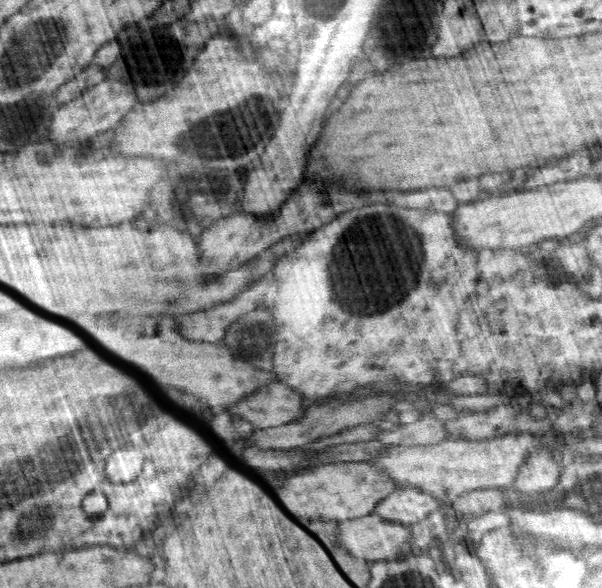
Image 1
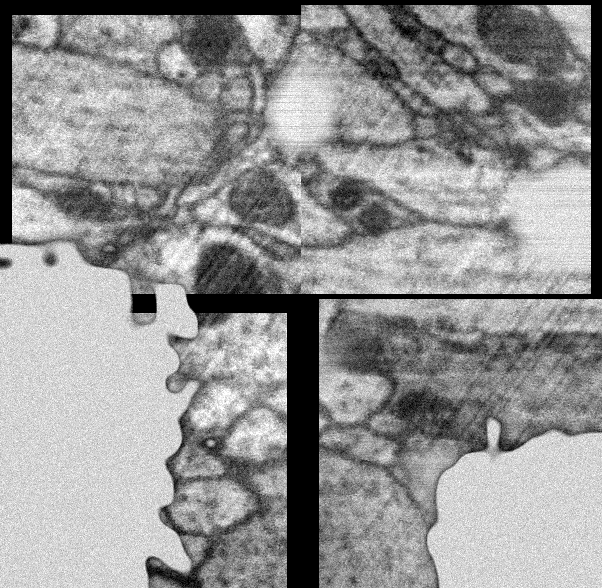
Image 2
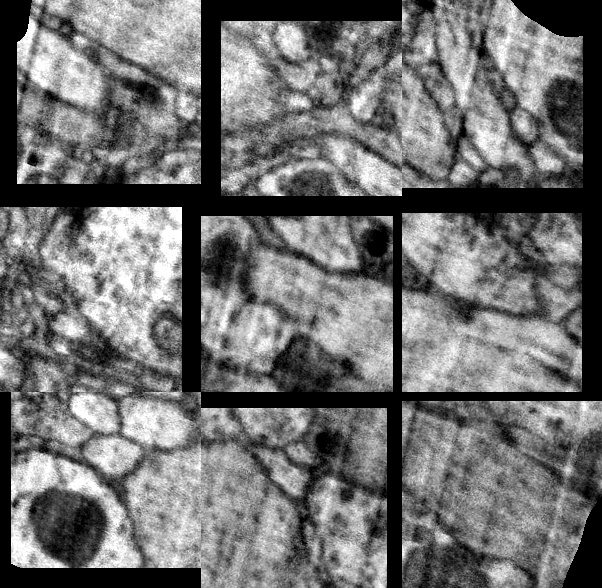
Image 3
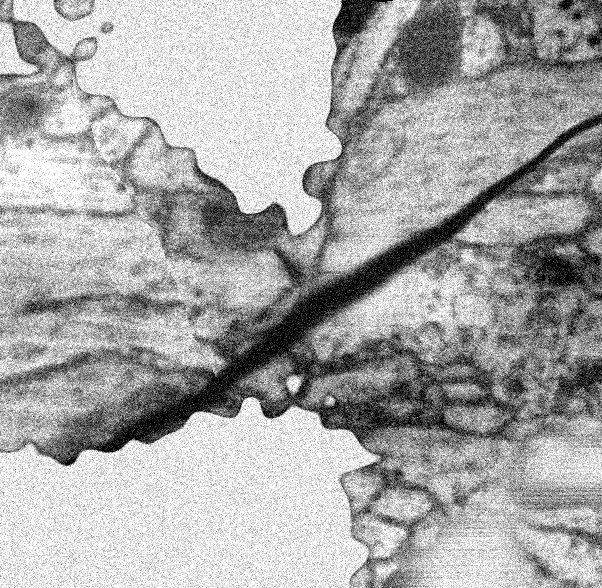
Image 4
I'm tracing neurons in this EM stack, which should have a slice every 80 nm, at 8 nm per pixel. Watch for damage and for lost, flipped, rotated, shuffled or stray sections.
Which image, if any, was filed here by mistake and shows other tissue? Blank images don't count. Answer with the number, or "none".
none

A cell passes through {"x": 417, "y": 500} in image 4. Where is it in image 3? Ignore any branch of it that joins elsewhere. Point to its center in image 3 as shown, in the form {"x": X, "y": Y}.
{"x": 100, "y": 413}

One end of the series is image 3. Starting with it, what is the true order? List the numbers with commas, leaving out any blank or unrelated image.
3, 2, 1, 4

